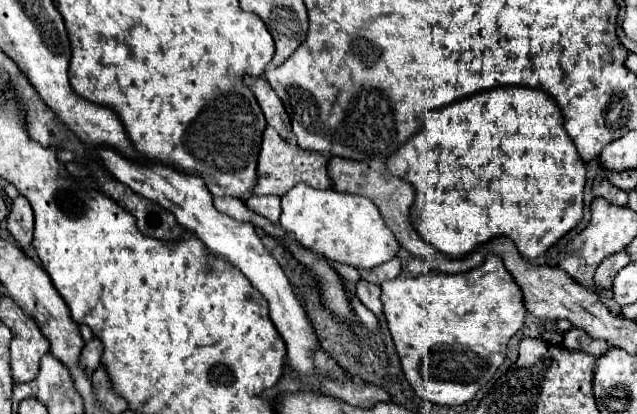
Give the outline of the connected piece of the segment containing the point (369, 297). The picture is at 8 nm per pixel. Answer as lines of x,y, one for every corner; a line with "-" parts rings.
358,280
356,284
356,296
360,298
360,302
372,310
376,316
382,314
382,302
380,302
380,286
378,284
370,284
366,280

